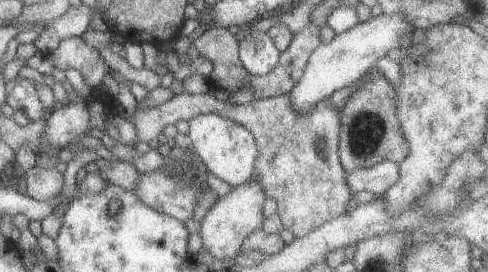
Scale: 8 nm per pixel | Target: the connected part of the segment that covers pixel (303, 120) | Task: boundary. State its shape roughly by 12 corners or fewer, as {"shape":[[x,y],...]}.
{"shape":[[288,94],[230,104],[172,95],[126,119],[136,141],[214,113],[257,150],[251,180],[301,237],[352,197],[338,109]]}

